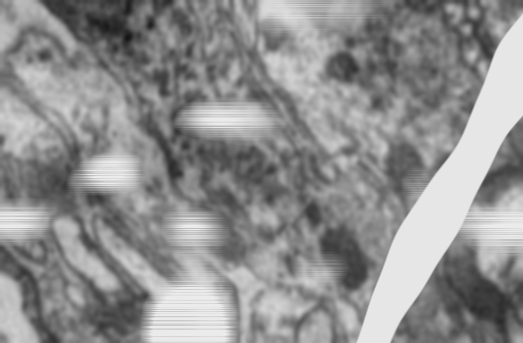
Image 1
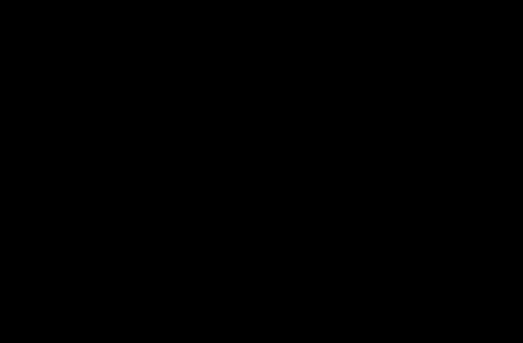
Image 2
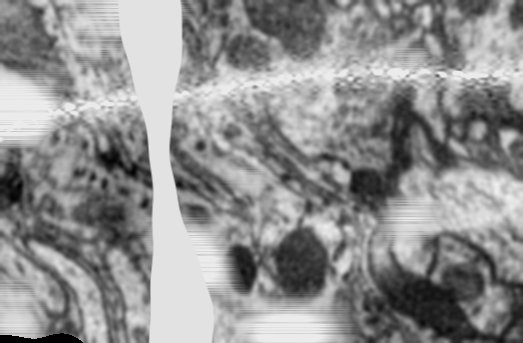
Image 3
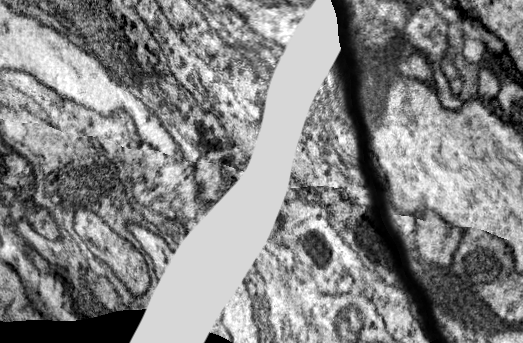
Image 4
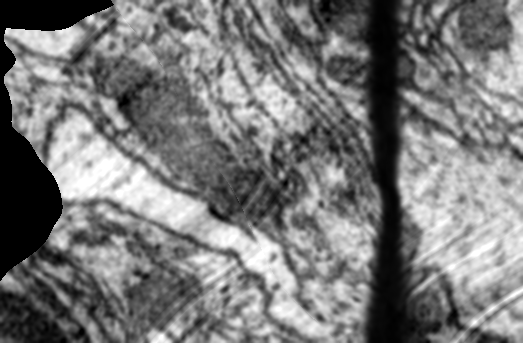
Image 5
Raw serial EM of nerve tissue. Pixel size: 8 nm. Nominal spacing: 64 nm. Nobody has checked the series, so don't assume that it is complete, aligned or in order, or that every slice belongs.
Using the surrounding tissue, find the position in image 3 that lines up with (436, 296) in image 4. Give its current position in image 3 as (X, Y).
(410, 307)

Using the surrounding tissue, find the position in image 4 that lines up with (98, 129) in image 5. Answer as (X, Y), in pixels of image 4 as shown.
(0, 5)

